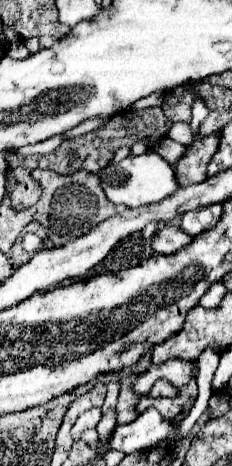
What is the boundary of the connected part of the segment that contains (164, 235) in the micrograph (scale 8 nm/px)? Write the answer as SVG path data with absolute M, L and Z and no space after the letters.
M164 226L152 236L152 250L158 254L174 254L188 242L192 242L192 236L188 236L184 230L176 226Z

